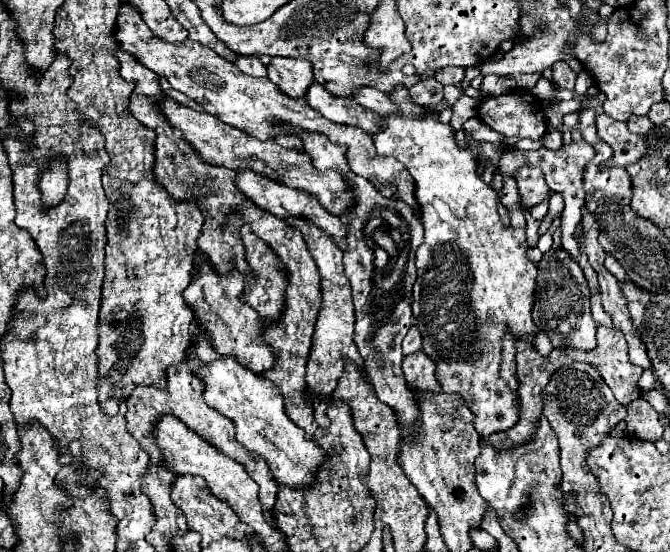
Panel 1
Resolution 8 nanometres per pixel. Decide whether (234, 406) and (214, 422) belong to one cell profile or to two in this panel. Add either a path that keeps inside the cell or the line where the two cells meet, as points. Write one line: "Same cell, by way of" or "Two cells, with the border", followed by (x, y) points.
Two cells, with the border (202, 382), (204, 383), (203, 399), (211, 407), (217, 408), (219, 413), (231, 419), (236, 427), (235, 439), (238, 439), (239, 443), (246, 448)

